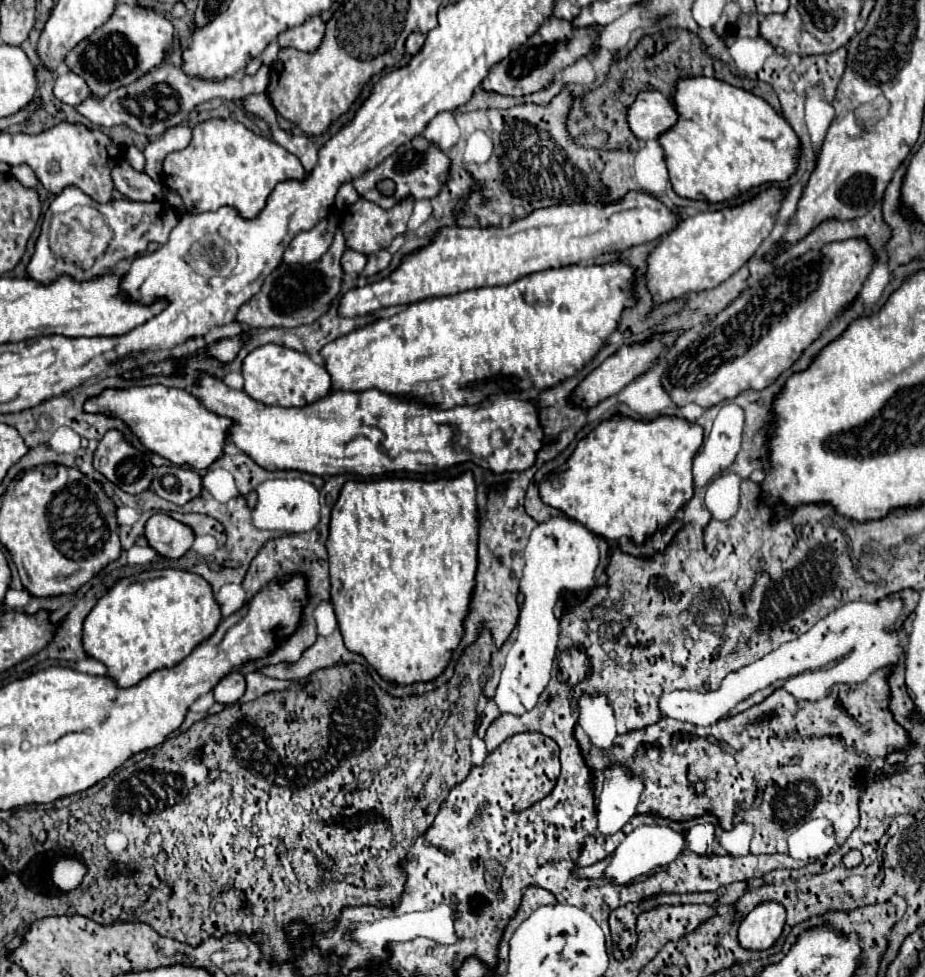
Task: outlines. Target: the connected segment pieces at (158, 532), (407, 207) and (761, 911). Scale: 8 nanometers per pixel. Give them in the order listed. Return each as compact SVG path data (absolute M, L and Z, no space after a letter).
M157 512L145 524L145 538L161 556L181 558L191 548L195 534L187 524Z
M407 196L403 200L399 200L393 208L389 210L383 210L381 206L365 200L365 198L359 198L355 204L351 204L349 208L343 210L341 214L341 232L343 232L343 238L345 238L345 246L349 250L355 250L355 252L361 252L361 254L375 254L377 250L383 250L383 248L389 248L391 240L397 236L397 234L405 234L407 230L407 220L413 212L413 196Z
M763 902L739 926L739 944L745 950L767 950L781 936L785 908L777 902Z

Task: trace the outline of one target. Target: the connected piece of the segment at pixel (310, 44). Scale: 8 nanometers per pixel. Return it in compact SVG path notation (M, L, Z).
M313 16L307 22L281 32L277 36L277 44L281 48L297 48L301 52L313 52L321 44L323 34L325 34L325 22L319 16Z

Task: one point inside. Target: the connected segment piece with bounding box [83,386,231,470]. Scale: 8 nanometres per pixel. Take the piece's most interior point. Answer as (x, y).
(168, 421)

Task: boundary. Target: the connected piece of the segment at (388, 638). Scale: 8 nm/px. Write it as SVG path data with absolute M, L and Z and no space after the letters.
M463 472L455 478L439 478L439 480L411 480L411 478L383 478L371 482L349 480L343 484L339 500L331 510L329 522L329 576L331 576L331 602L335 608L337 624L343 634L345 646L349 650L363 654L367 662L391 684L413 684L413 682L429 682L437 678L451 660L451 652L457 648L463 636L463 620L467 616L469 598L475 586L475 570L477 570L477 496L475 496L475 480L471 472Z

